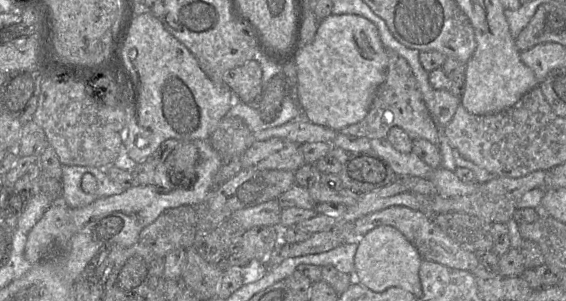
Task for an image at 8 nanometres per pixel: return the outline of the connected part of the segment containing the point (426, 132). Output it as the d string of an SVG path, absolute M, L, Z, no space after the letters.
M386 49L386 53L388 57L386 80L377 89L368 114L362 121L344 127L337 133L368 139L386 139L390 129L397 126L402 128L413 140L426 139L435 145L439 145L437 124L423 100L410 65L392 49Z

